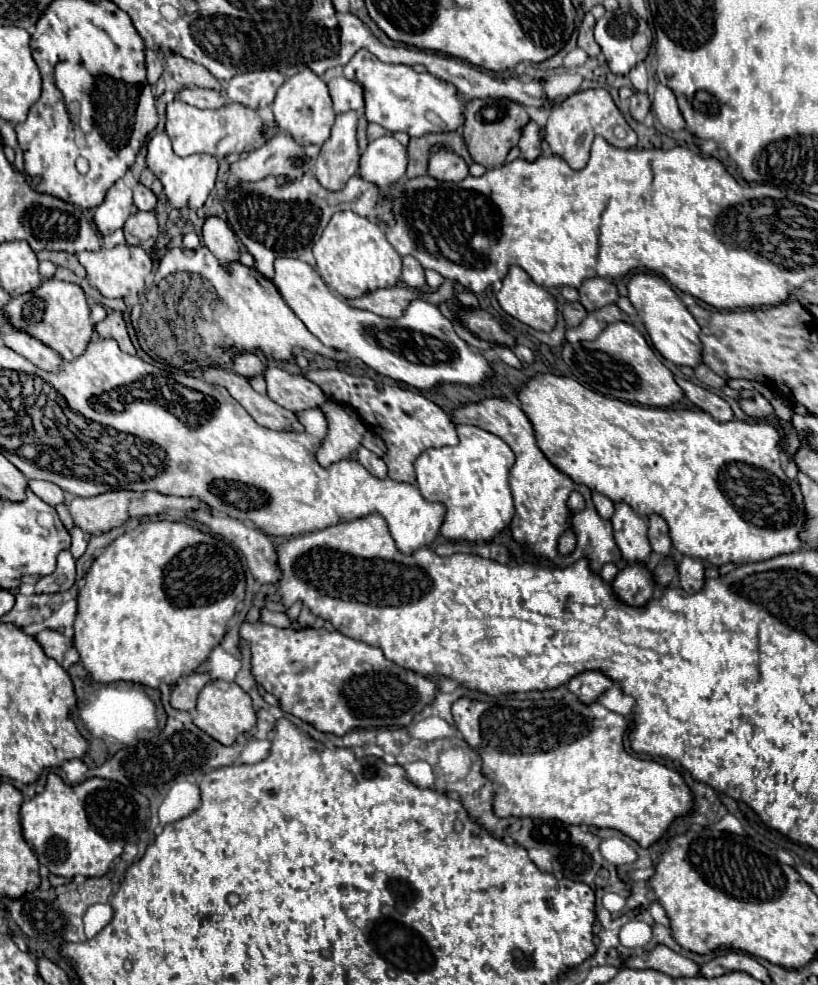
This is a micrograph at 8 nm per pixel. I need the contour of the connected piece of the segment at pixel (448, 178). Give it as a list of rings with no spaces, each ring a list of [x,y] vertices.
[[[439,150],[429,158],[429,176],[441,182],[459,182],[469,174],[467,164],[461,156],[449,152],[449,150]]]

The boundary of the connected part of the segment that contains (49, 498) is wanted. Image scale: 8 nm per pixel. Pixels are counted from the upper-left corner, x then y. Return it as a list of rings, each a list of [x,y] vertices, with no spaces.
[[[29,480],[29,488],[43,500],[47,502],[49,506],[57,506],[63,500],[63,490],[51,482],[45,482],[45,480]]]

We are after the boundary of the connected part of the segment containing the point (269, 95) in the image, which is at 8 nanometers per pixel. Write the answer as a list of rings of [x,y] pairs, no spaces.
[[[257,70],[237,74],[227,82],[227,96],[233,102],[239,102],[247,108],[269,106],[275,98],[277,88],[285,82],[277,70]]]

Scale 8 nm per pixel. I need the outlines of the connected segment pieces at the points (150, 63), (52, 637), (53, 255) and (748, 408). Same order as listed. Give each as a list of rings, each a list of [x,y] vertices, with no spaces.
[[[147,50],[147,80],[149,84],[157,84],[159,76],[163,74],[163,58],[155,50]]]
[[[41,630],[39,634],[35,634],[35,640],[37,640],[37,644],[43,648],[43,652],[45,652],[49,658],[53,658],[55,662],[59,662],[59,664],[63,662],[63,656],[65,656],[67,648],[73,644],[71,638],[63,636],[63,634],[57,632],[57,630]]]
[[[43,250],[43,252],[39,252],[39,254],[37,254],[37,258],[39,258],[39,260],[49,260],[49,262],[53,262],[55,266],[69,268],[69,270],[73,270],[73,272],[75,272],[77,276],[81,276],[81,278],[85,278],[85,276],[87,276],[87,274],[85,274],[85,268],[79,264],[79,260],[77,260],[77,256],[75,256],[75,254]]]
[[[755,394],[749,400],[739,400],[739,406],[751,418],[767,418],[769,414],[773,414],[773,406],[761,394]]]

